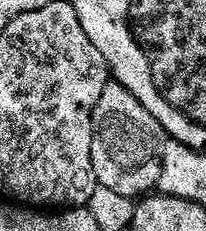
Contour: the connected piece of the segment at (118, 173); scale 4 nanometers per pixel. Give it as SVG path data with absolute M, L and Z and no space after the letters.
M109 80L104 87L104 95L100 95L100 103L96 103L94 112L94 130L92 131L92 167L96 171L99 186L116 191L118 195L131 199L141 199L151 191L159 188L162 179L162 160L168 144L168 135L156 119L144 108L144 103L132 95L121 83Z

